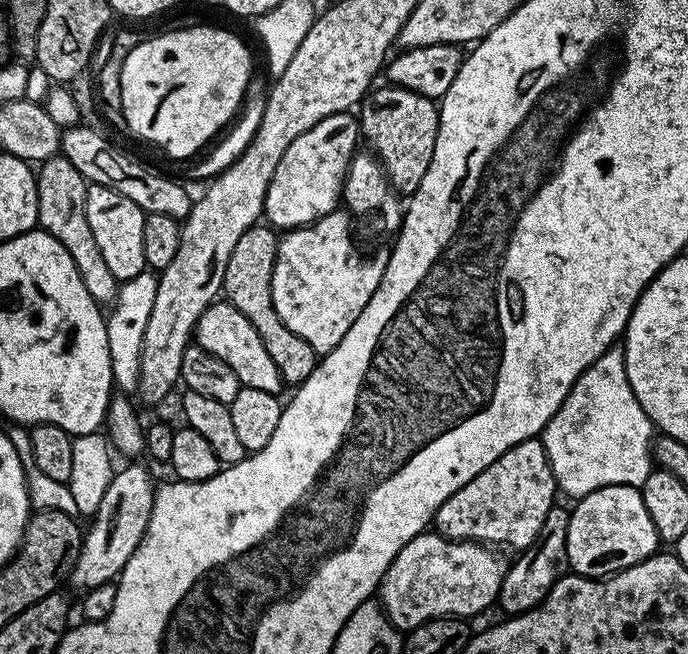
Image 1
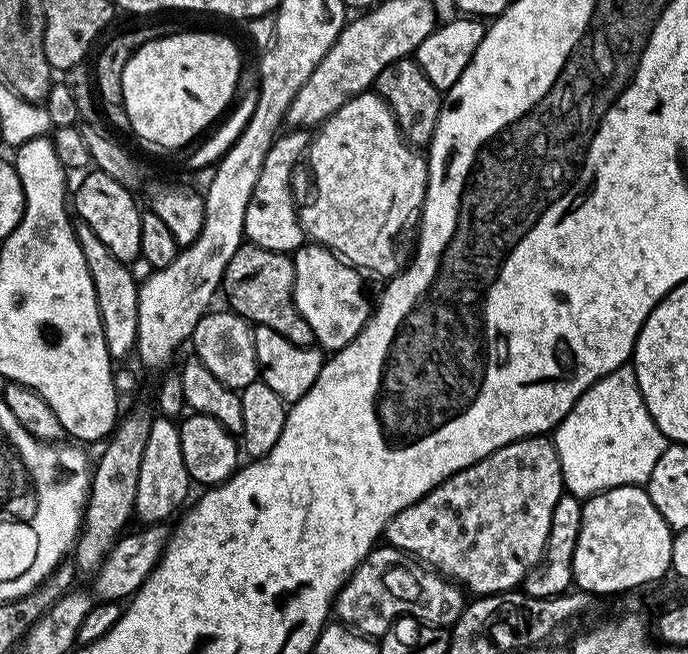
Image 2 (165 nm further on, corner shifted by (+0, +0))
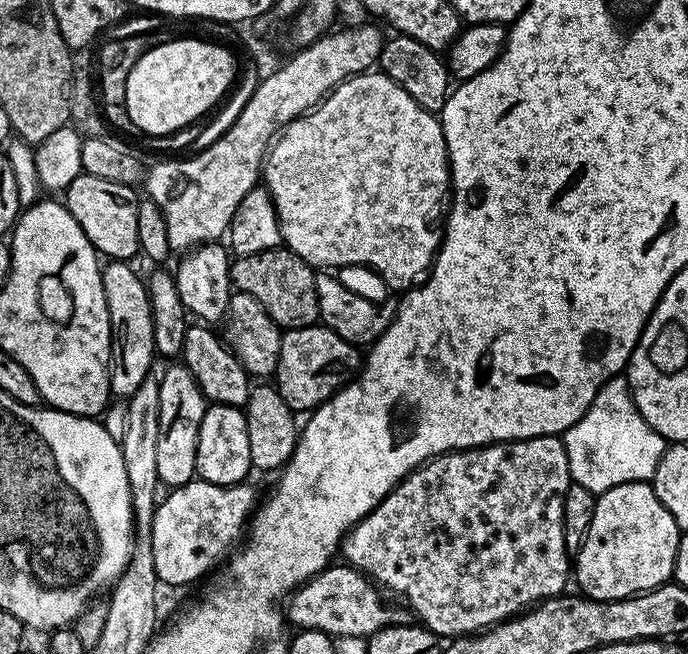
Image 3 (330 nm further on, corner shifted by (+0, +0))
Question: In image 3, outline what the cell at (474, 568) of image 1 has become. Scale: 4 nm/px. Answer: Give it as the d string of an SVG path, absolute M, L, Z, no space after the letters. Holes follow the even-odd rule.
M344 562L339 563L333 563L316 576L311 576L287 597L286 620L293 629L319 630L333 638L338 636L367 638L390 624L409 623L410 612L407 607L399 608L396 604L388 604L389 597L360 569Z

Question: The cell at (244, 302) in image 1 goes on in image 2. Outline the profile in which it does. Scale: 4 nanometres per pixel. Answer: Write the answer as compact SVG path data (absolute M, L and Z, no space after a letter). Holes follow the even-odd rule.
M244 242L226 266L222 296L228 299L227 307L253 325L270 326L294 346L313 347L314 337L306 318L298 314L292 301L294 290L294 262L286 252L259 248Z

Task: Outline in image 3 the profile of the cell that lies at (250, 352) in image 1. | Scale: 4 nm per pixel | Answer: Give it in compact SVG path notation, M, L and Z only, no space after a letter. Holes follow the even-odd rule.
M317 322L305 328L290 328L283 333L282 354L278 354L274 386L293 412L308 414L344 387L359 373L361 367L361 349L346 342L346 338L338 338L334 330Z

